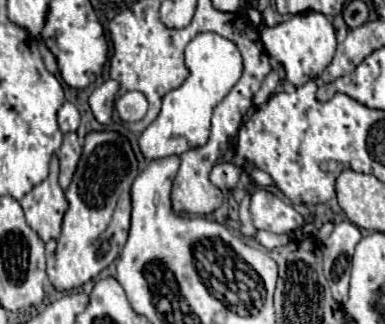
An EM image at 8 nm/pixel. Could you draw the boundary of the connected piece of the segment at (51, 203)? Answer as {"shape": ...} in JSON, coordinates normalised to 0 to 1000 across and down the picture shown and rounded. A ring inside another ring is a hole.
{"shape":[[[138,485],[132,515],[127,515],[127,546],[96,577],[86,577],[55,614],[55,639],[60,639],[75,701],[117,750],[127,738],[153,738],[158,682],[179,633],[148,546],[153,546],[153,497],[148,485]]]}

